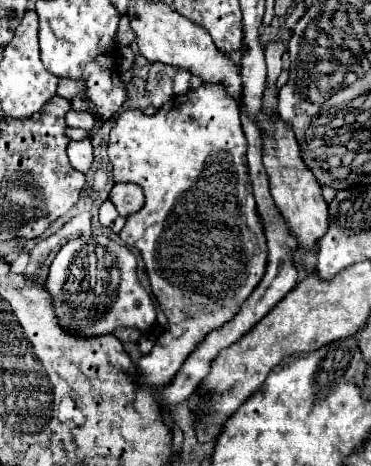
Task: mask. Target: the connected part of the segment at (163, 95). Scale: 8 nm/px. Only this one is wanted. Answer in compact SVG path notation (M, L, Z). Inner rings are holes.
M160 62L150 66L148 80L146 80L146 92L154 108L160 108L172 98L172 76L176 74L174 66L164 66Z

